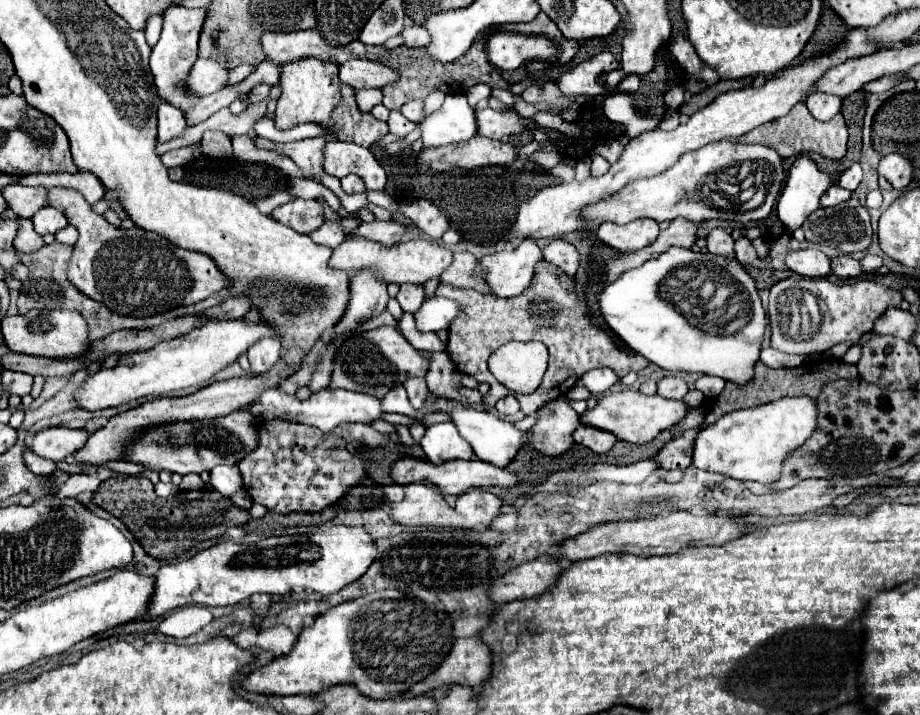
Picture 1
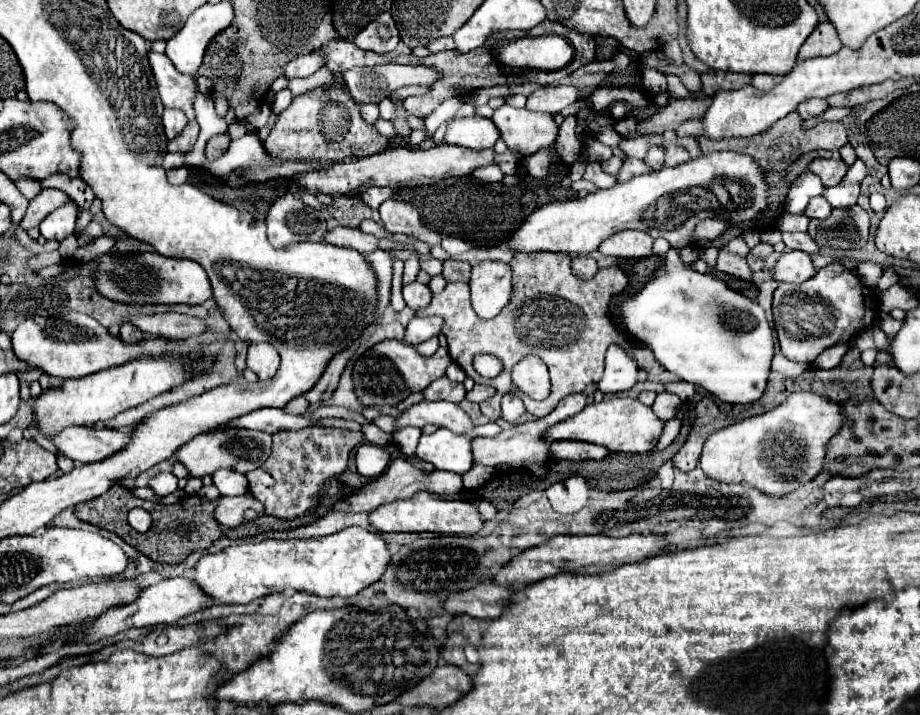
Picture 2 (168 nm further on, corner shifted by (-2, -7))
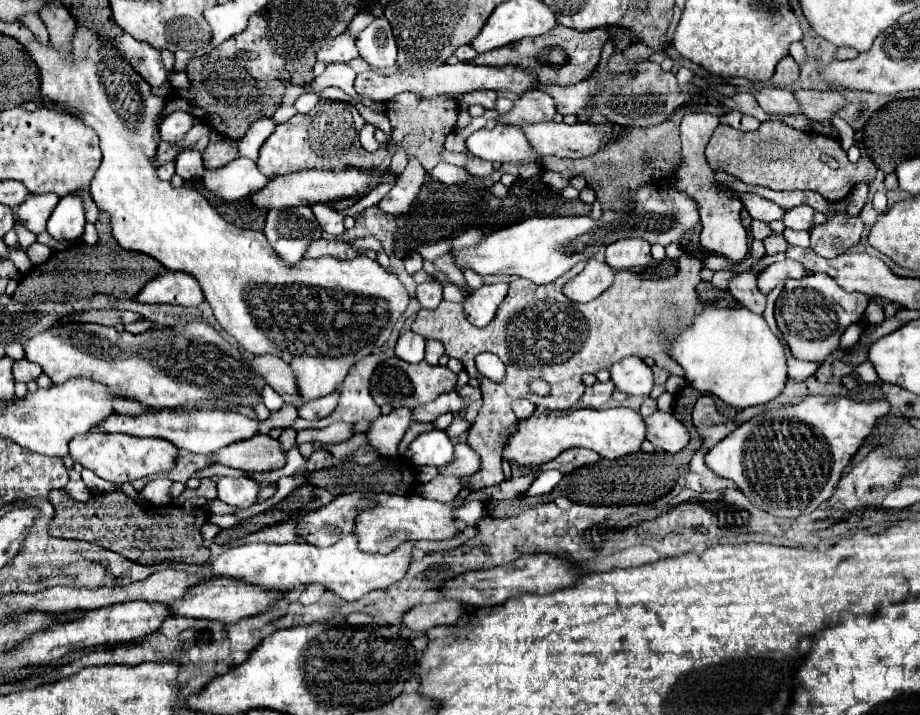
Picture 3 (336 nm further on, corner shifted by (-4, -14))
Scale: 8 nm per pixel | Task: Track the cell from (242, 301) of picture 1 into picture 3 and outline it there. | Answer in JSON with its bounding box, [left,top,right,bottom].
[64,310,144,326]

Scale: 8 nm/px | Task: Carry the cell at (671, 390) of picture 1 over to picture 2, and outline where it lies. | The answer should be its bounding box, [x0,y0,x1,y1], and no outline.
[652,393,680,421]

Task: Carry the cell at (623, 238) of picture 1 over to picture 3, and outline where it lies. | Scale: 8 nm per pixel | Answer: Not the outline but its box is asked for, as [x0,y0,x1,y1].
[606,238,650,270]

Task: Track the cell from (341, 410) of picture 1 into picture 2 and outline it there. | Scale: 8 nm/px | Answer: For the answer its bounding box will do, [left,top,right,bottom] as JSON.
[224,409,316,433]

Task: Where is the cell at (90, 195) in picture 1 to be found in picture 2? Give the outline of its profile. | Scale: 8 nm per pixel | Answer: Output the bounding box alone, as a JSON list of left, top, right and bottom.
[42,175,94,209]

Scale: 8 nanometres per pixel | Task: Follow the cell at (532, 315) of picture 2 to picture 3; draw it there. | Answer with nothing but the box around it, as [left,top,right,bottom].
[412,254,702,502]

